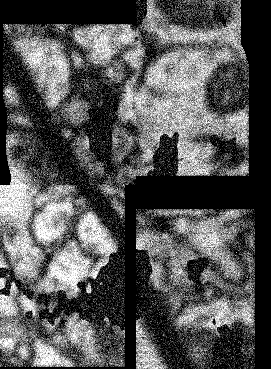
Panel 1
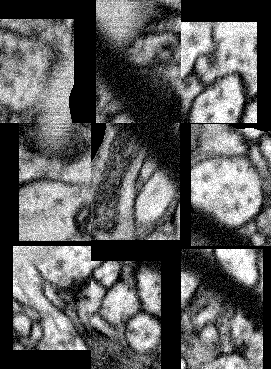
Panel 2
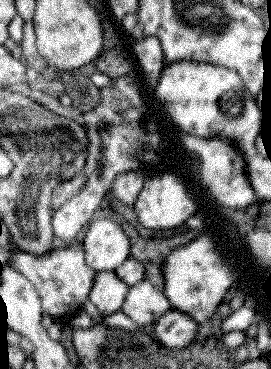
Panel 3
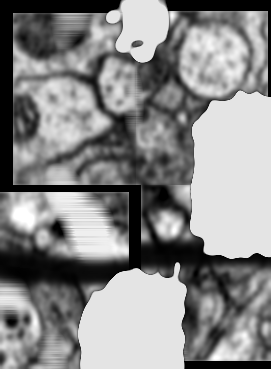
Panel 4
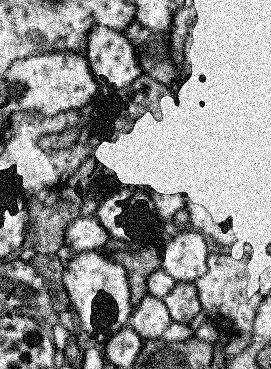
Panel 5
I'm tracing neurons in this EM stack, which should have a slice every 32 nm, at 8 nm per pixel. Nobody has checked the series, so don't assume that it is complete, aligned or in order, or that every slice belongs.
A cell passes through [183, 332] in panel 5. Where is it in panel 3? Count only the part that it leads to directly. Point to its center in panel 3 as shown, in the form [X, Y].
[118, 321]

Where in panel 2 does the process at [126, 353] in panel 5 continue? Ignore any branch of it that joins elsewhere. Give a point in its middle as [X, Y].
[143, 332]

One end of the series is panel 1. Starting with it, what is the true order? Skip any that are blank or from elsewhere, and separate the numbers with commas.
1, 4, 2, 3, 5

